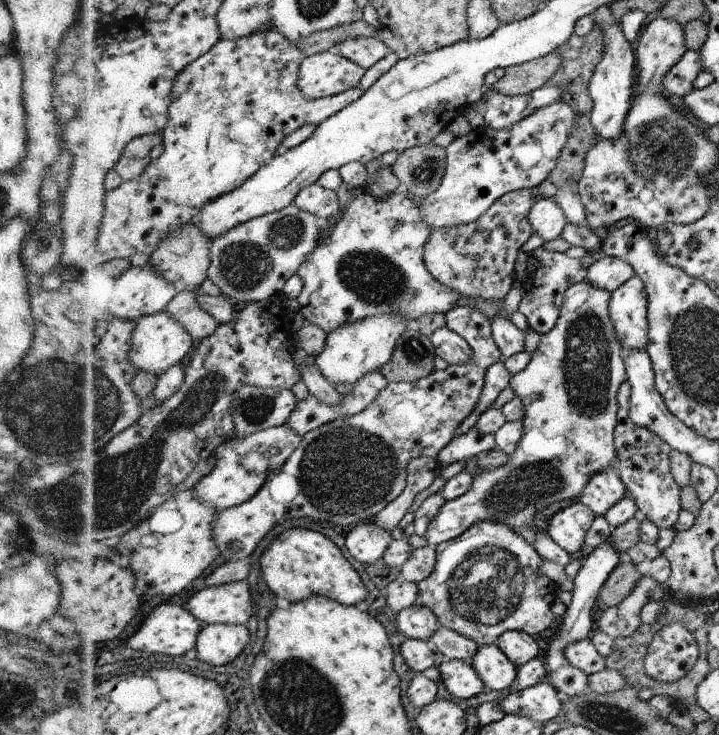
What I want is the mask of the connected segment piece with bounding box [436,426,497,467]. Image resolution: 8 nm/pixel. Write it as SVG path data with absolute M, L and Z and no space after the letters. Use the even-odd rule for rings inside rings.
M476 426L462 436L453 438L438 454L437 460L440 467L446 467L458 460L466 460L480 452L490 452L496 448L494 435L480 436L476 431Z

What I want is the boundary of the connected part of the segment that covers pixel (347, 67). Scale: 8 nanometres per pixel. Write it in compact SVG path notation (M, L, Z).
M326 51L304 59L299 85L310 100L327 99L358 87L364 73L359 63Z

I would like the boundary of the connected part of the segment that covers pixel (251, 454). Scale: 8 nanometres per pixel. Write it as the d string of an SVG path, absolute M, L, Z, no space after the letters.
M290 425L272 427L246 438L236 436L218 450L215 469L206 475L194 490L202 502L211 503L218 512L243 505L251 501L270 478L287 465L304 439L305 437Z

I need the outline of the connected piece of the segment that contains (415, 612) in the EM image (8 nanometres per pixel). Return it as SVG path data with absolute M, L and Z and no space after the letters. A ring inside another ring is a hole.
M416 602L397 613L397 627L408 639L428 641L432 634L440 628L440 624L436 615L428 607Z

